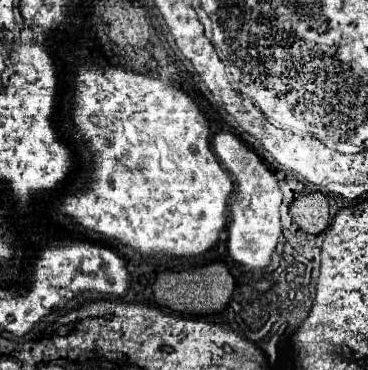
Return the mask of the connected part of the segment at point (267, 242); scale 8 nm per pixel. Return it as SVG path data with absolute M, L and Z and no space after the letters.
M217 132L213 136L213 150L219 158L219 162L229 170L229 174L235 178L235 190L231 196L231 204L229 204L229 212L231 212L231 220L229 220L229 240L227 240L227 248L229 254L235 262L239 262L241 266L255 270L255 268L265 268L271 260L271 254L275 252L275 246L279 242L281 236L281 222L279 222L279 206L281 206L281 198L283 194L279 192L277 186L277 178L273 176L273 172L259 160L259 156L249 150L235 134L231 132Z

